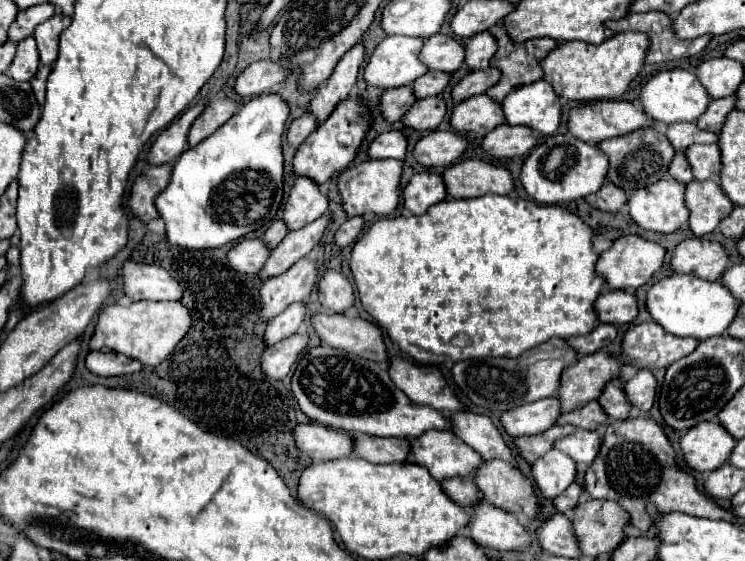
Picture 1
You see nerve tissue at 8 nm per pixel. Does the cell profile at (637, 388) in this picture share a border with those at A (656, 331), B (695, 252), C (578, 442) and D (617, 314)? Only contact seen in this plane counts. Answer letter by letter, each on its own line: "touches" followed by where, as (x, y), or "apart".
A: touches (646, 367)
B: apart
C: apart
D: apart

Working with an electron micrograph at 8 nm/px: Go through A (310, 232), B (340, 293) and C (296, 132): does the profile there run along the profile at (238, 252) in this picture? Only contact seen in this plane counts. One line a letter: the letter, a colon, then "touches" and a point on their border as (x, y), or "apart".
A: touches (265, 262)
B: apart
C: apart

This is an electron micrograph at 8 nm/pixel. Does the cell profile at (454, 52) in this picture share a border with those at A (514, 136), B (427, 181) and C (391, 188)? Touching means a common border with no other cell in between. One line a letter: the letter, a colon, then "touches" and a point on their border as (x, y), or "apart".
A: apart
B: apart
C: apart

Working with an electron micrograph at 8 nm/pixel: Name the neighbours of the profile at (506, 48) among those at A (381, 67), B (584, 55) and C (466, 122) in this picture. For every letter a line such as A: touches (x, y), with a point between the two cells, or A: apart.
A: apart
B: touches (546, 57)
C: touches (492, 99)

